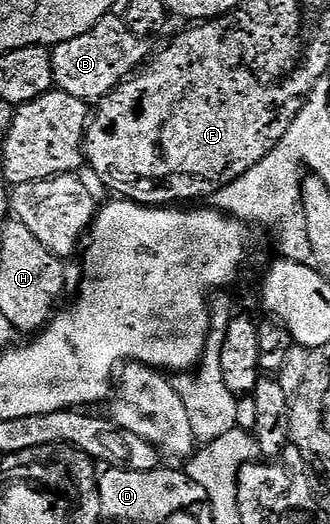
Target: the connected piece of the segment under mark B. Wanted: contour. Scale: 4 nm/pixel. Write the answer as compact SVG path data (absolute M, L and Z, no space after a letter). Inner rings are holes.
M118 18L102 19L89 33L68 43L59 43L51 51L54 86L69 93L76 102L98 102L133 77L148 62L153 51L149 45L146 38L137 36Z

